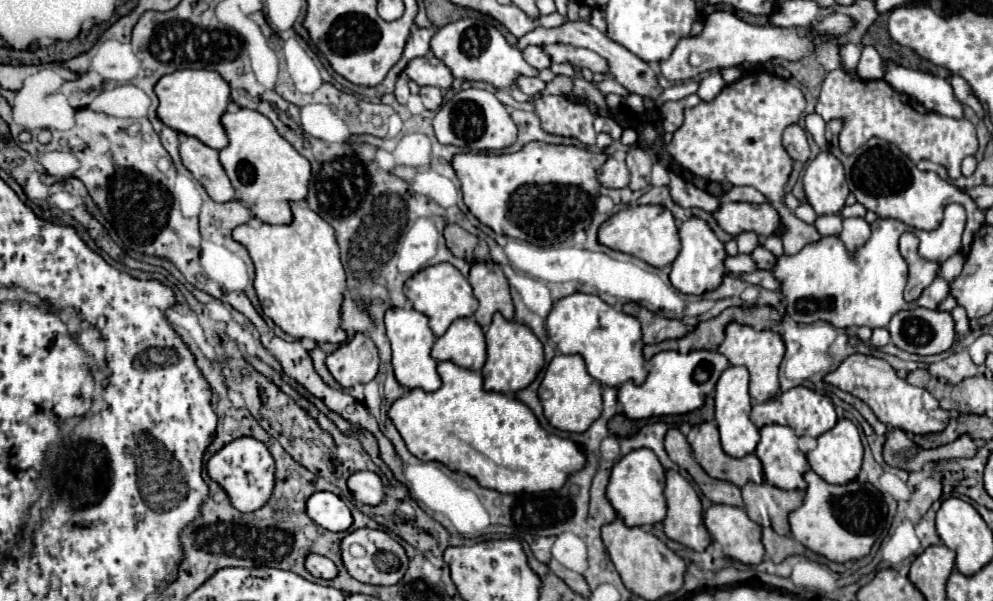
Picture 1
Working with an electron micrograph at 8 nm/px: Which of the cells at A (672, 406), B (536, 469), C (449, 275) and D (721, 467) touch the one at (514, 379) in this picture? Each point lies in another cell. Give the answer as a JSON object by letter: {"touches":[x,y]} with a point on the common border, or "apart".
{"A":"apart","B":{"touches":[492,390]},"C":"apart","D":"apart"}

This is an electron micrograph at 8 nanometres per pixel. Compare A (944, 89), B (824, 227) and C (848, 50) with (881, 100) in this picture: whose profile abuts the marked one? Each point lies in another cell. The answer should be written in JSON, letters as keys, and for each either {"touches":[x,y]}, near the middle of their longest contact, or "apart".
{"A":{"touches":[919,101]},"B":"apart","C":{"touches":[849,76]}}

